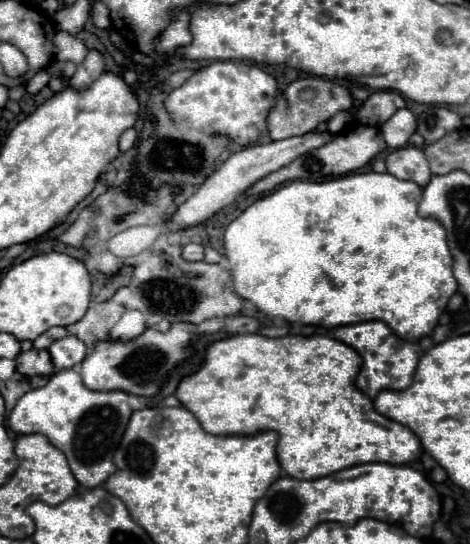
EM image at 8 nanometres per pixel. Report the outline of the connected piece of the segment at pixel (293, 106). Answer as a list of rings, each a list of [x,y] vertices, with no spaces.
[[[316,76],[300,78],[296,82],[292,82],[282,92],[276,106],[270,110],[268,132],[270,132],[272,140],[284,140],[284,138],[290,138],[290,136],[308,134],[320,122],[326,122],[334,114],[338,114],[342,110],[350,110],[350,108],[352,108],[352,94],[350,94],[350,90],[346,86],[336,84],[336,82],[328,80],[328,78],[316,78]]]

